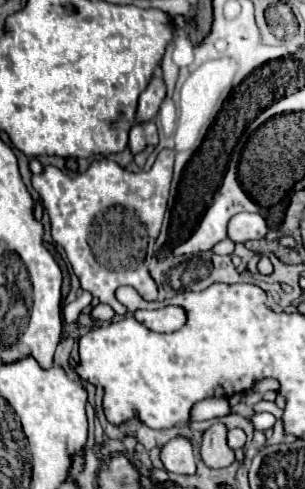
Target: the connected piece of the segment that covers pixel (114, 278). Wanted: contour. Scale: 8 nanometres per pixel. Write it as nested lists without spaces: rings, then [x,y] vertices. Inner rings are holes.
[[[162,150],[150,172],[134,174],[110,158],[100,158],[94,160],[84,174],[68,176],[56,166],[44,166],[40,174],[32,176],[32,186],[40,194],[40,200],[44,202],[44,208],[52,222],[52,238],[56,244],[64,248],[74,274],[80,278],[82,290],[88,290],[102,304],[110,304],[114,312],[120,316],[124,316],[128,310],[124,304],[116,300],[118,286],[132,286],[146,300],[156,300],[158,296],[158,286],[146,268],[146,254],[148,246],[152,244],[152,238],[158,236],[162,226],[168,202],[168,190],[172,182],[172,168],[174,168],[174,150]]]

